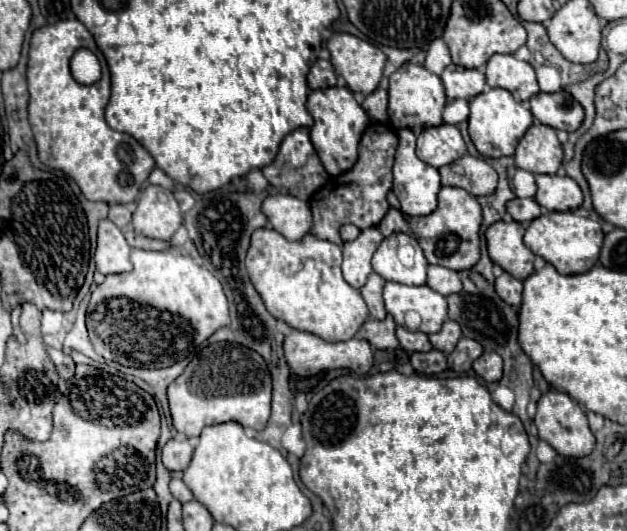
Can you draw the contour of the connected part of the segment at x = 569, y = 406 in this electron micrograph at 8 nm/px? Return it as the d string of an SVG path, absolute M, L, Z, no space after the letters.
M550 390L546 394L542 394L542 398L536 402L536 416L534 416L534 424L538 428L538 436L540 440L548 442L560 456L572 456L572 458L582 458L588 456L594 450L596 438L588 428L588 420L584 410L578 406L578 402L574 402L566 392L558 392L558 390Z

